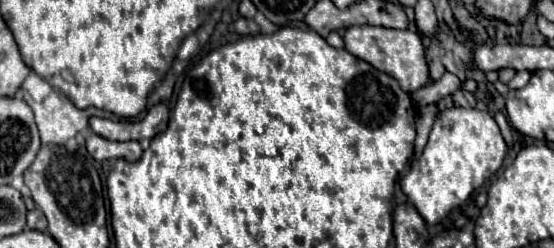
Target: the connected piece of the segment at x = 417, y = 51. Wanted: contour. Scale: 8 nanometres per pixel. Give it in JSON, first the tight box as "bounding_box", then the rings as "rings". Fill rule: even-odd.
{"bounding_box":[345,25,429,93],"rings":[[[359,25],[359,27],[349,27],[345,31],[345,49],[371,63],[375,69],[381,69],[383,73],[389,73],[395,77],[405,89],[405,93],[413,93],[421,87],[427,85],[429,81],[429,67],[425,61],[425,47],[421,43],[421,37],[413,31],[401,31],[401,29],[385,29],[385,27],[373,27],[373,25]]]}

